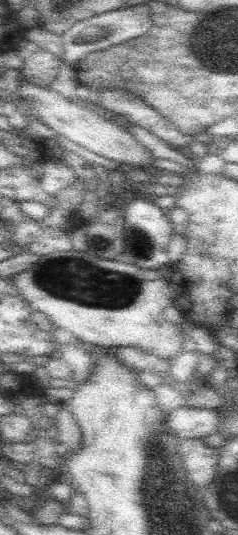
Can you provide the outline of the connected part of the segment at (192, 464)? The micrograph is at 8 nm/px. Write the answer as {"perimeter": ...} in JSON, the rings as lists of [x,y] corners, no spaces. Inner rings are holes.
{"perimeter":[[[200,438],[182,440],[177,447],[178,457],[195,486],[207,486],[217,474],[220,449],[209,447]]]}

